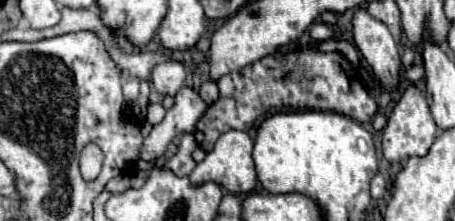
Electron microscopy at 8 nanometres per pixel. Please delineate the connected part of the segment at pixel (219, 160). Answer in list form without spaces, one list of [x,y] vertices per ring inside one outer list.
[[[228,130],[224,132],[214,148],[206,154],[206,158],[196,164],[196,168],[190,174],[190,182],[194,186],[202,186],[208,180],[216,180],[222,188],[226,188],[232,194],[248,194],[256,186],[256,172],[254,172],[254,160],[252,160],[252,138],[246,132],[240,130]]]

